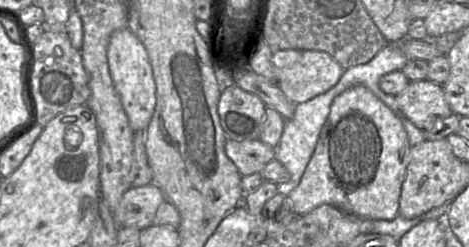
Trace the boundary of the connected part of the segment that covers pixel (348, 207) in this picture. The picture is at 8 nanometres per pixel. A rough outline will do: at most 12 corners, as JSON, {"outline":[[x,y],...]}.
{"outline":[[367,87],[333,99],[290,212],[394,219],[410,154]]}

